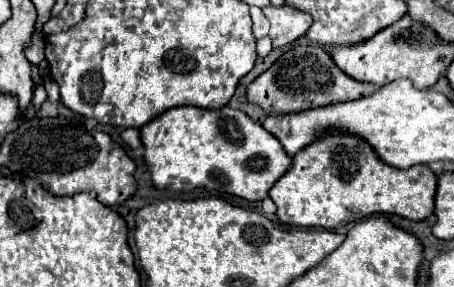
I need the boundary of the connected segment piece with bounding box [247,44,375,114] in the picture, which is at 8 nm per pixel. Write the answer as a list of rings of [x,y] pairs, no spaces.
[[[307,44],[307,46],[295,46],[293,50],[285,52],[267,72],[257,76],[249,84],[247,100],[251,104],[257,104],[265,114],[273,110],[277,114],[287,114],[287,112],[325,106],[325,104],[357,100],[363,96],[371,96],[371,92],[375,92],[373,84],[357,82],[349,78],[345,72],[341,72],[323,46]]]

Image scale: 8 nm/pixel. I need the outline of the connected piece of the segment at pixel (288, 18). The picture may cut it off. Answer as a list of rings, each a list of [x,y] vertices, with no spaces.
[[[267,6],[263,8],[263,14],[267,16],[271,28],[269,38],[273,40],[273,48],[281,48],[287,44],[293,44],[297,38],[305,36],[309,26],[313,24],[311,14],[297,10],[293,6]]]

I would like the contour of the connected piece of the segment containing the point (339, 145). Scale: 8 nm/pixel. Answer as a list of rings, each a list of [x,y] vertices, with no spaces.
[[[323,136],[303,152],[293,156],[293,166],[281,180],[271,188],[269,198],[277,206],[277,216],[283,224],[301,228],[325,228],[333,230],[339,224],[349,224],[371,214],[395,214],[413,222],[427,220],[435,210],[435,190],[437,180],[429,166],[411,166],[409,170],[399,170],[381,162],[373,148],[355,136]]]

